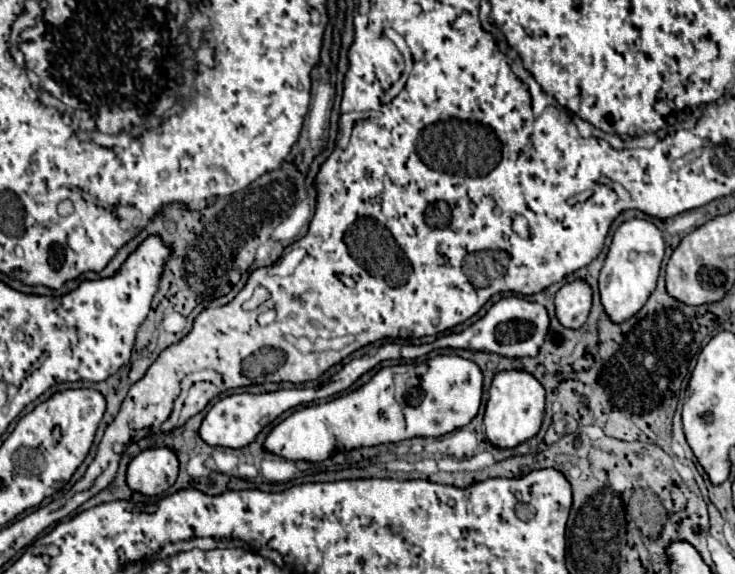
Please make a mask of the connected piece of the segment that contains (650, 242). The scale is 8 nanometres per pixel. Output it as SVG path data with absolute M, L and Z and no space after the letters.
M633 218L633 220L623 222L617 228L613 242L609 246L609 252L607 252L605 264L599 274L601 304L609 320L613 320L613 324L621 324L629 320L629 316L635 316L643 308L645 300L649 298L649 294L653 292L657 284L663 252L665 252L663 236L659 228L651 224L649 220Z

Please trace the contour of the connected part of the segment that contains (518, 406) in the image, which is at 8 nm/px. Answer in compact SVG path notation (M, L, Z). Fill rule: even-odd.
M505 370L495 374L491 388L489 388L489 402L485 408L485 436L491 446L497 448L515 448L525 440L533 438L543 422L545 410L545 390L529 372Z

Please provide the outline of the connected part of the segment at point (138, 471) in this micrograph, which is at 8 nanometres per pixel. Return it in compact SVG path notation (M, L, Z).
M149 448L139 452L127 466L127 486L143 496L163 494L175 484L179 462L169 448Z

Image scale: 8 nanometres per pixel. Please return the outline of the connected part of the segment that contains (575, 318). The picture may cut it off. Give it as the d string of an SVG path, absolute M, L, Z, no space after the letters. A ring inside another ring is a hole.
M573 280L565 284L555 296L557 320L571 330L579 330L591 310L591 288L583 280Z

